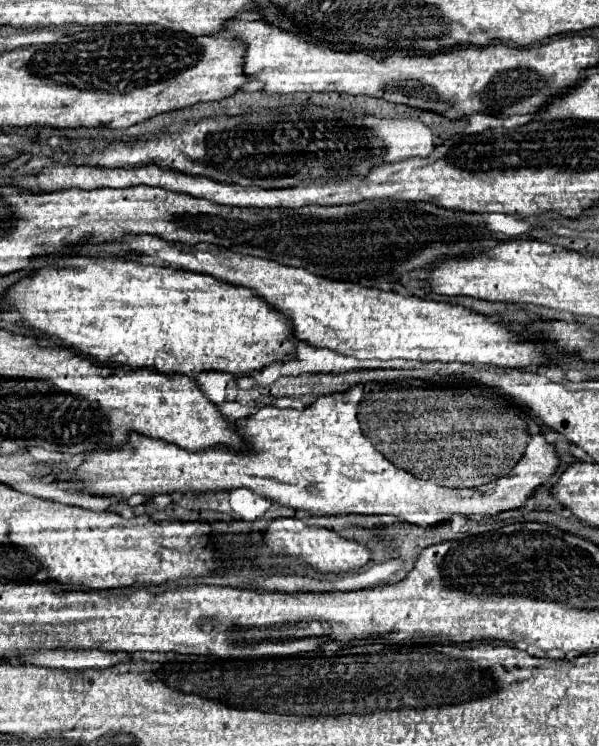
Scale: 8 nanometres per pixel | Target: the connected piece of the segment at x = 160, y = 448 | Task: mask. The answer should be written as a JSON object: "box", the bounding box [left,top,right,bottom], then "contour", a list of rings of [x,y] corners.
{"box":[65,388,561,526],"contour":[[[351,388],[341,394],[319,396],[301,412],[281,410],[277,406],[259,408],[253,416],[235,422],[237,430],[251,446],[245,454],[235,454],[227,448],[189,452],[167,442],[163,444],[155,438],[129,438],[129,446],[125,446],[125,450],[87,454],[87,462],[79,466],[77,472],[67,470],[69,478],[65,480],[83,482],[89,492],[117,498],[129,498],[139,492],[157,496],[173,492],[207,494],[247,488],[263,498],[295,510],[307,510],[317,516],[405,516],[421,512],[421,526],[437,526],[449,522],[453,514],[495,516],[521,508],[561,464],[555,446],[545,440],[541,424],[535,422],[529,426],[533,430],[533,438],[529,440],[521,462],[517,462],[509,476],[499,478],[497,482],[479,488],[451,490],[435,484],[433,480],[413,478],[413,474],[393,466],[393,462],[385,462],[385,456],[377,450],[377,422],[359,420],[363,394],[365,390]]]}

